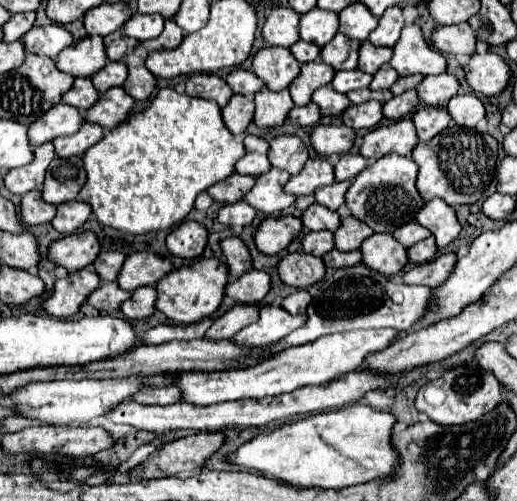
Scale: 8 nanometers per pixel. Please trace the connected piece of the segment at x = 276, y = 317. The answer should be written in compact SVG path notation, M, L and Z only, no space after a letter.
M269 304L261 310L261 316L255 324L249 324L241 332L233 336L233 342L247 348L257 348L263 344L271 344L283 340L289 332L305 326L307 314L289 314L285 308L277 304Z

